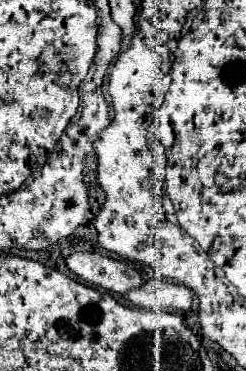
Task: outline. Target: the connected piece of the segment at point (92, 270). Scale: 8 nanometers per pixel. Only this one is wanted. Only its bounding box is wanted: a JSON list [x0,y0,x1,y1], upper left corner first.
[66,252,142,294]

